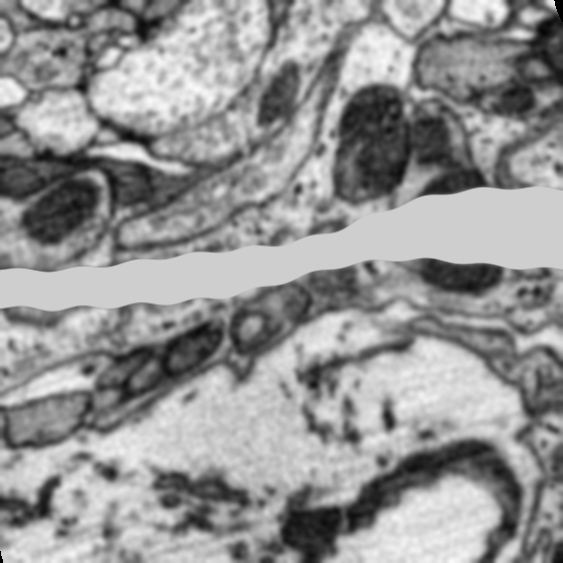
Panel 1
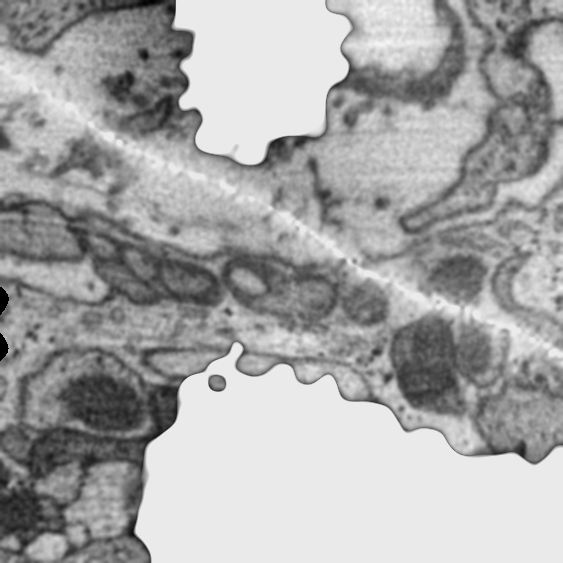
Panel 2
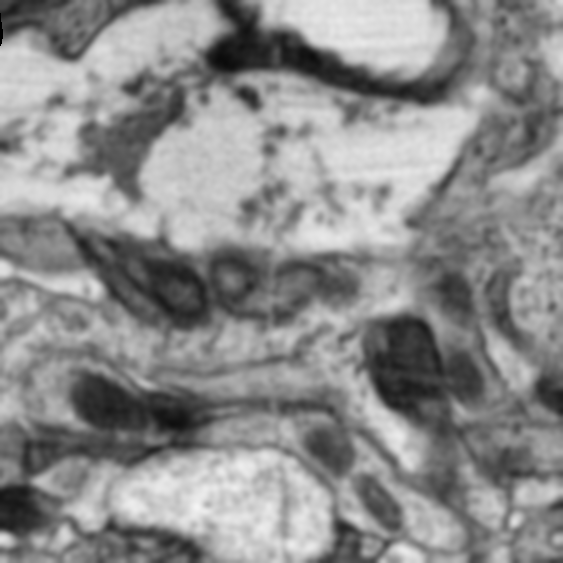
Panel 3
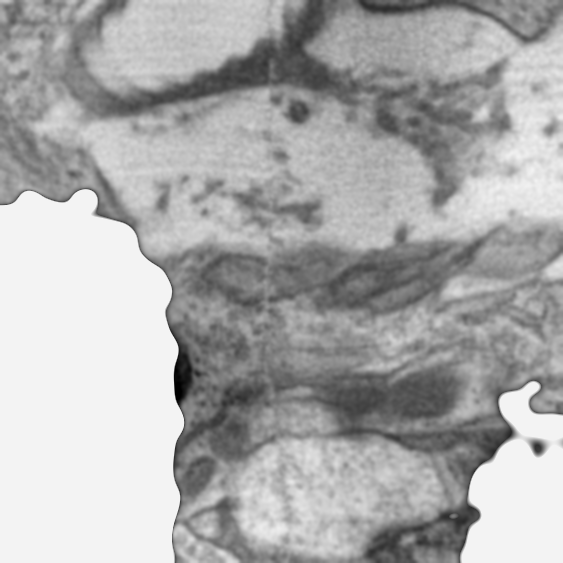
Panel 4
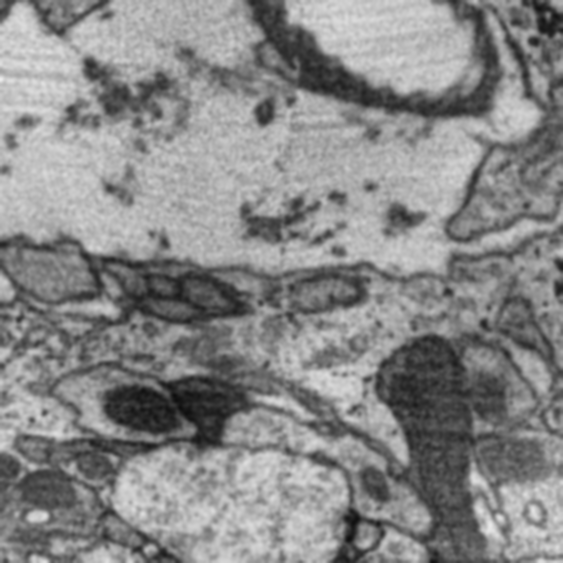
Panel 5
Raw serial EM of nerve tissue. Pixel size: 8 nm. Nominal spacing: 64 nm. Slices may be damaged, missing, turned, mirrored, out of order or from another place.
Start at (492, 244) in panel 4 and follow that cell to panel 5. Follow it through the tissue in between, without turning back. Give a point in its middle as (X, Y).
(70, 274)

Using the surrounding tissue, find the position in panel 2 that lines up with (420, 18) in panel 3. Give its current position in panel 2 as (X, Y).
(424, 20)

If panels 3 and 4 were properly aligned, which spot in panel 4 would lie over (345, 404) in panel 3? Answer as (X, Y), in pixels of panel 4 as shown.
(211, 400)

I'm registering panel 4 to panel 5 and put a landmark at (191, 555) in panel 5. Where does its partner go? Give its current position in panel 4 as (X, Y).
(366, 541)

